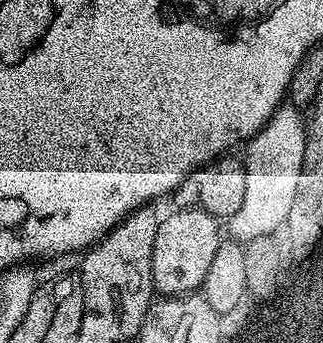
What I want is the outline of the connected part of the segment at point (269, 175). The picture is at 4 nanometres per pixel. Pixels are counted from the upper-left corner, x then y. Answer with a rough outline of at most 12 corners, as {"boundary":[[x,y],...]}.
{"boundary":[[280,106],[247,141],[243,203],[226,222],[250,242],[291,214],[307,136]]}

